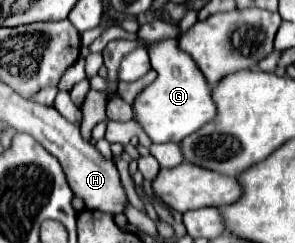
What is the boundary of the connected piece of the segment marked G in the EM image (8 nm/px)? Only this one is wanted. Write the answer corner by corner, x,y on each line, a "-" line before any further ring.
160,39
154,43
142,41
150,53
150,63
158,77
136,97
134,111
136,123
154,143
180,143
184,137
196,133
216,117
216,105
212,101
212,87
194,59
178,47
178,39

